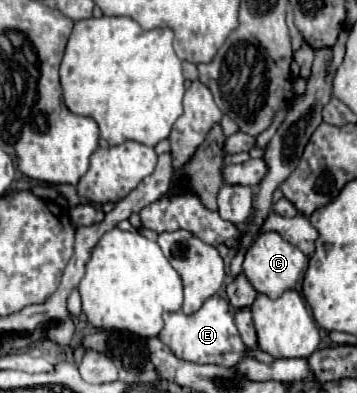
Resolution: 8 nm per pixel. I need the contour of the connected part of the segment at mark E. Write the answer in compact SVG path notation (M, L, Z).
M220 296L208 298L204 306L190 316L184 312L166 312L164 328L158 338L172 350L174 356L196 364L220 364L230 368L242 360L242 352L246 350L230 314L230 306Z

